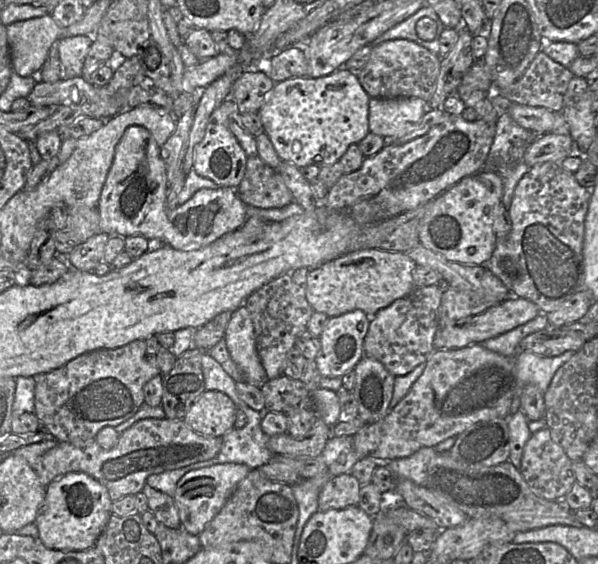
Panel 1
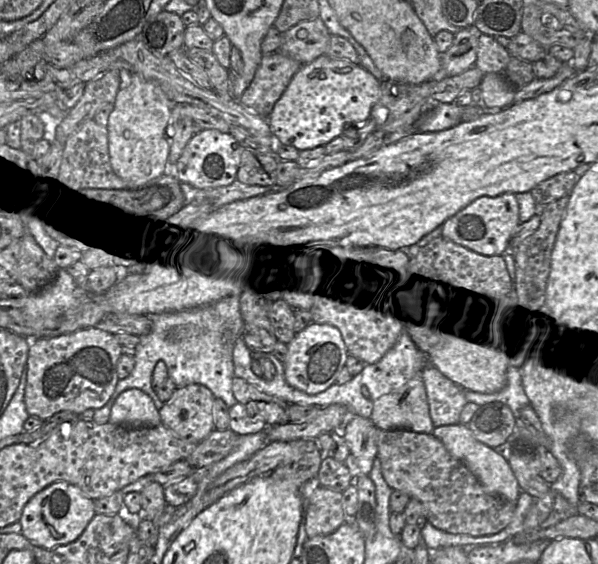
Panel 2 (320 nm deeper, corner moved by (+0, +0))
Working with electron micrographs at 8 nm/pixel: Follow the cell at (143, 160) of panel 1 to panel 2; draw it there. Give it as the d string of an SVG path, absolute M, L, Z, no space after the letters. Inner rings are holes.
M131 75L131 82L128 86L120 88L117 96L116 96L116 101L114 104L114 110L112 111L111 115L109 116L108 119L108 126L107 126L107 131L108 131L108 152L109 152L109 160L110 160L110 165L112 168L113 173L115 176L127 187L129 188L138 188L141 187L145 184L147 184L149 181L158 178L162 175L165 174L165 169L167 167L167 162L168 162L168 154L170 152L170 143L169 143L169 138L168 138L168 128L169 128L169 118L170 118L170 112L172 109L172 104L163 90L160 88L160 86L151 80L147 80L142 78L139 75Z

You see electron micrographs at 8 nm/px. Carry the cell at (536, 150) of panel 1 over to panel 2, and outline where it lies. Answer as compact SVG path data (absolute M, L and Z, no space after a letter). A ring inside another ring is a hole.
M514 194L483 196L448 218L441 225L441 237L483 256L502 256L519 225L519 205Z

